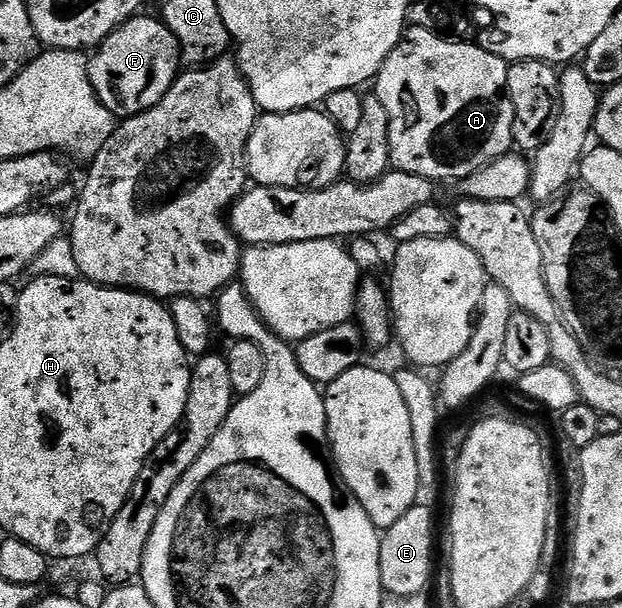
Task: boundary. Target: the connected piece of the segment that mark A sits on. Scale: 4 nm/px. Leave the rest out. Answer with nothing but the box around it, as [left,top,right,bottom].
[376,26,514,181]

